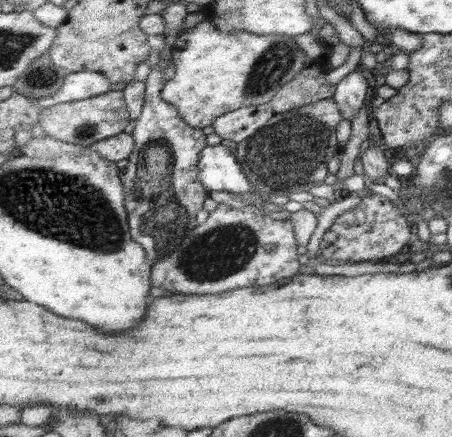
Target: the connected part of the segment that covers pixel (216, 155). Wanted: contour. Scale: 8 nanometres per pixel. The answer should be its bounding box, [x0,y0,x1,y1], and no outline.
[198,143,253,193]

